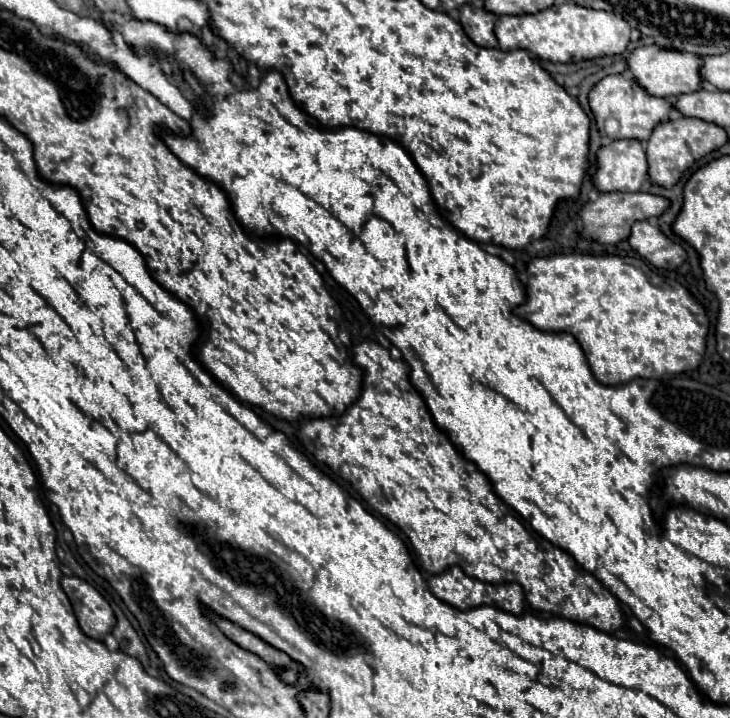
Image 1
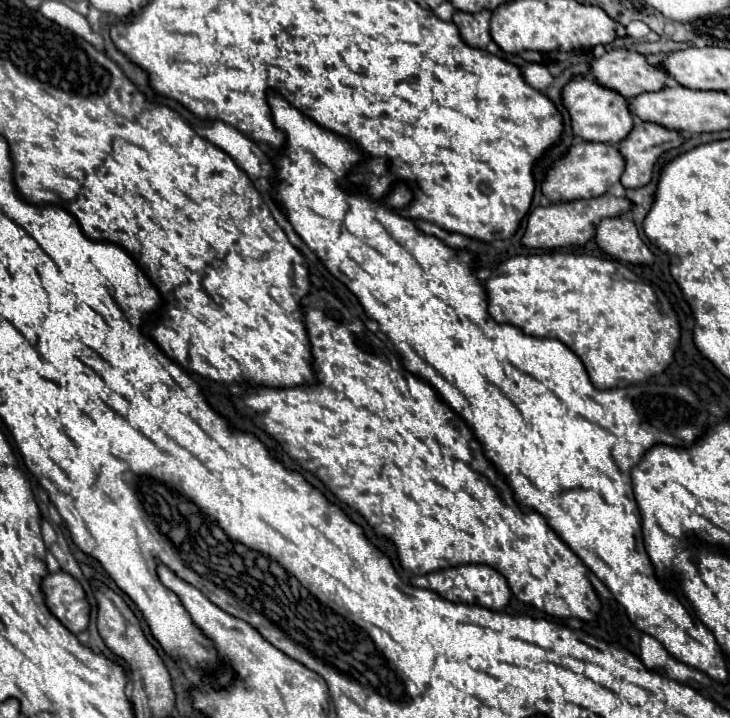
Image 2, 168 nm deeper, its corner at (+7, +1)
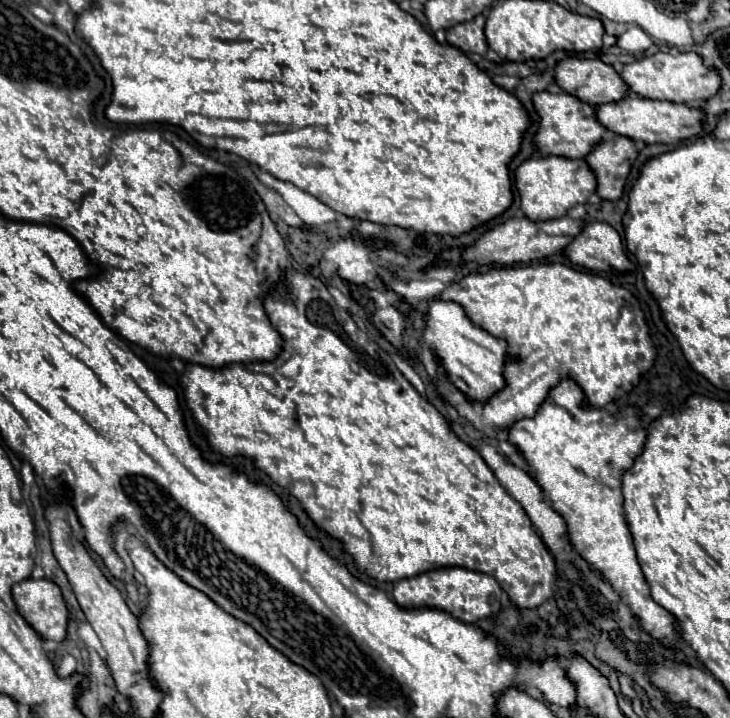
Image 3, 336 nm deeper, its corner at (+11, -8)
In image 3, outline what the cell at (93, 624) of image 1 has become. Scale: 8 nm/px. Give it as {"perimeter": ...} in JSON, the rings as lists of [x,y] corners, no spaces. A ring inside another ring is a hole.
{"perimeter":[[[24,580],[12,588],[24,620],[46,640],[62,642],[68,634],[68,608],[62,590],[50,580]]]}

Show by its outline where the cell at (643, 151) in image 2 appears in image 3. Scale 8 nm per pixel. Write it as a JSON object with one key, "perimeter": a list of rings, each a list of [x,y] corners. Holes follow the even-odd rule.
{"perimeter":[[[606,132],[588,156],[588,164],[598,178],[596,194],[604,200],[622,198],[636,158],[638,148],[630,138],[620,138],[618,134]]]}

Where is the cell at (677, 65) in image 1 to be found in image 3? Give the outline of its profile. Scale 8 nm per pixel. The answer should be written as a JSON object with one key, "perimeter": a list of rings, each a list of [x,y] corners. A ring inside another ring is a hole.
{"perimeter":[[[566,58],[556,64],[554,80],[568,94],[594,106],[620,102],[628,94],[628,86],[624,86],[620,74],[602,60]]]}

